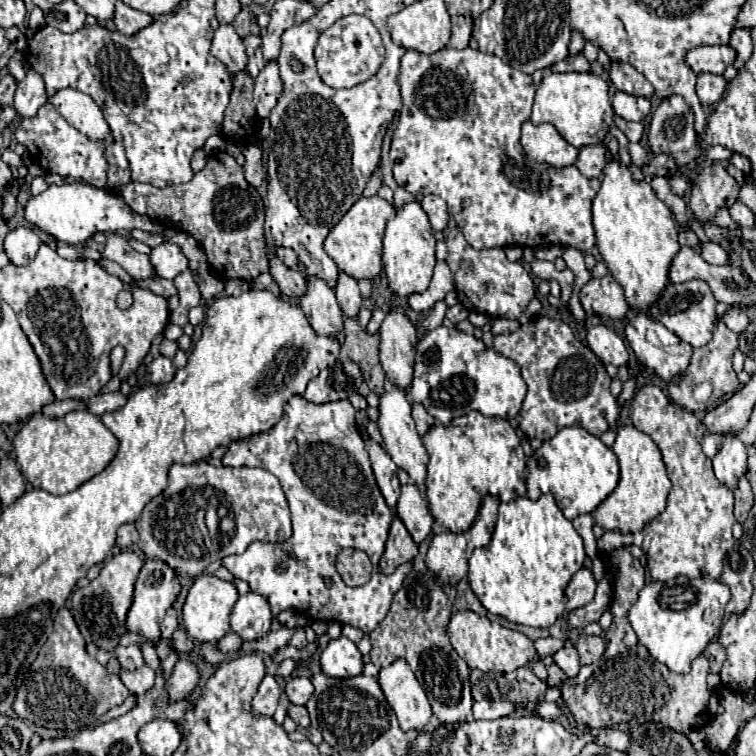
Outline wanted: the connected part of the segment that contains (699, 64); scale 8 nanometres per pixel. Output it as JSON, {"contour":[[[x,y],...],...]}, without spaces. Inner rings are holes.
{"contour":[[[699,46],[687,54],[687,64],[699,72],[723,74],[723,70],[735,62],[737,52],[731,46]]]}

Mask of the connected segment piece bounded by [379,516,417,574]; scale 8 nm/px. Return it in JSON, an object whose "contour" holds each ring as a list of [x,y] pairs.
{"contour":[[[395,516],[389,530],[389,540],[385,544],[383,558],[379,562],[383,574],[393,574],[397,566],[411,562],[417,556],[417,544],[413,542],[411,534],[407,532],[405,524]]]}

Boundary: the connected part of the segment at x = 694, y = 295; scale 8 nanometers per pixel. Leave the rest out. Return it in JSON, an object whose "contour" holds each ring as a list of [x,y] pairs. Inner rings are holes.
{"contour":[[[689,280],[683,284],[669,284],[665,288],[663,296],[651,306],[651,314],[653,314],[653,320],[657,320],[663,326],[667,326],[669,330],[673,330],[683,342],[691,344],[693,348],[701,348],[713,338],[713,330],[717,324],[715,304],[717,304],[717,300],[715,300],[711,288],[707,286],[707,282]]]}

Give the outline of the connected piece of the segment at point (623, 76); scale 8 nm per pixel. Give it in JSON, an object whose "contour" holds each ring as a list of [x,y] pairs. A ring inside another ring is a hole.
{"contour":[[[611,62],[609,78],[615,84],[615,88],[621,92],[627,92],[633,96],[643,96],[643,98],[653,96],[653,86],[633,66],[627,66],[621,62]]]}

